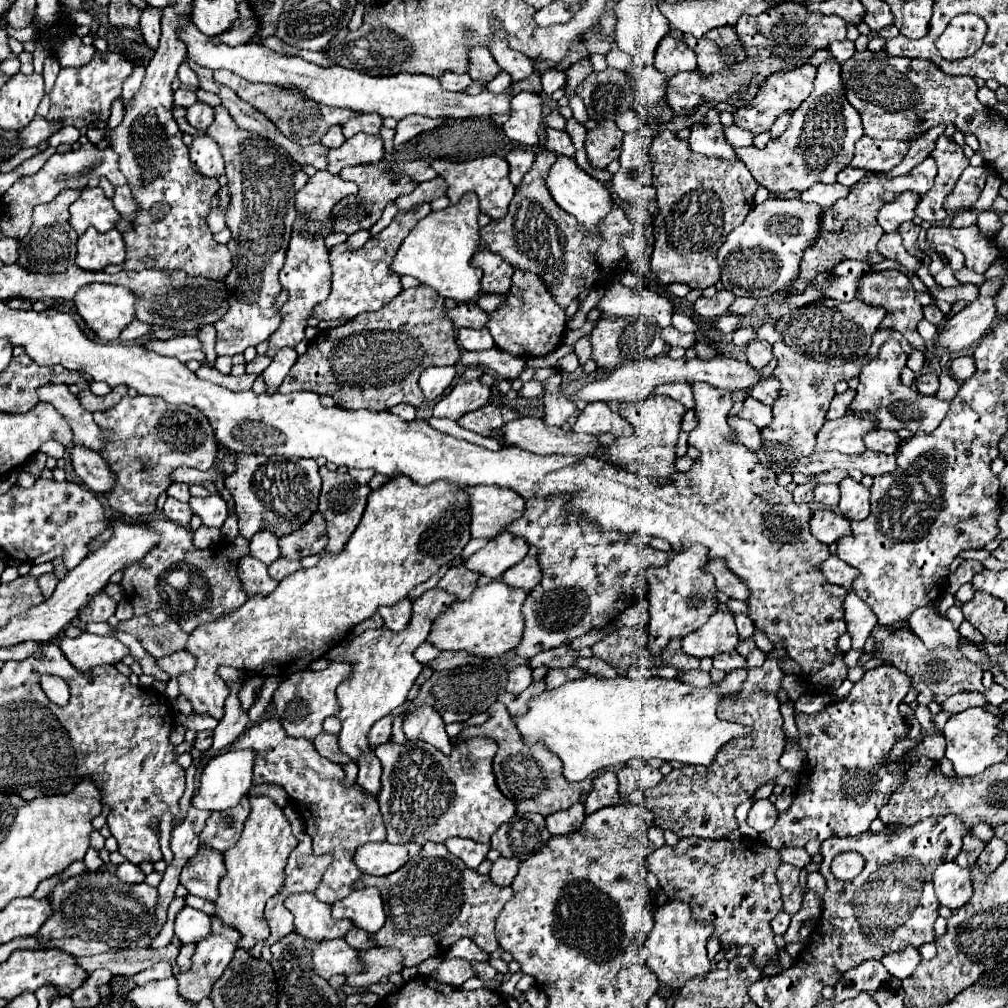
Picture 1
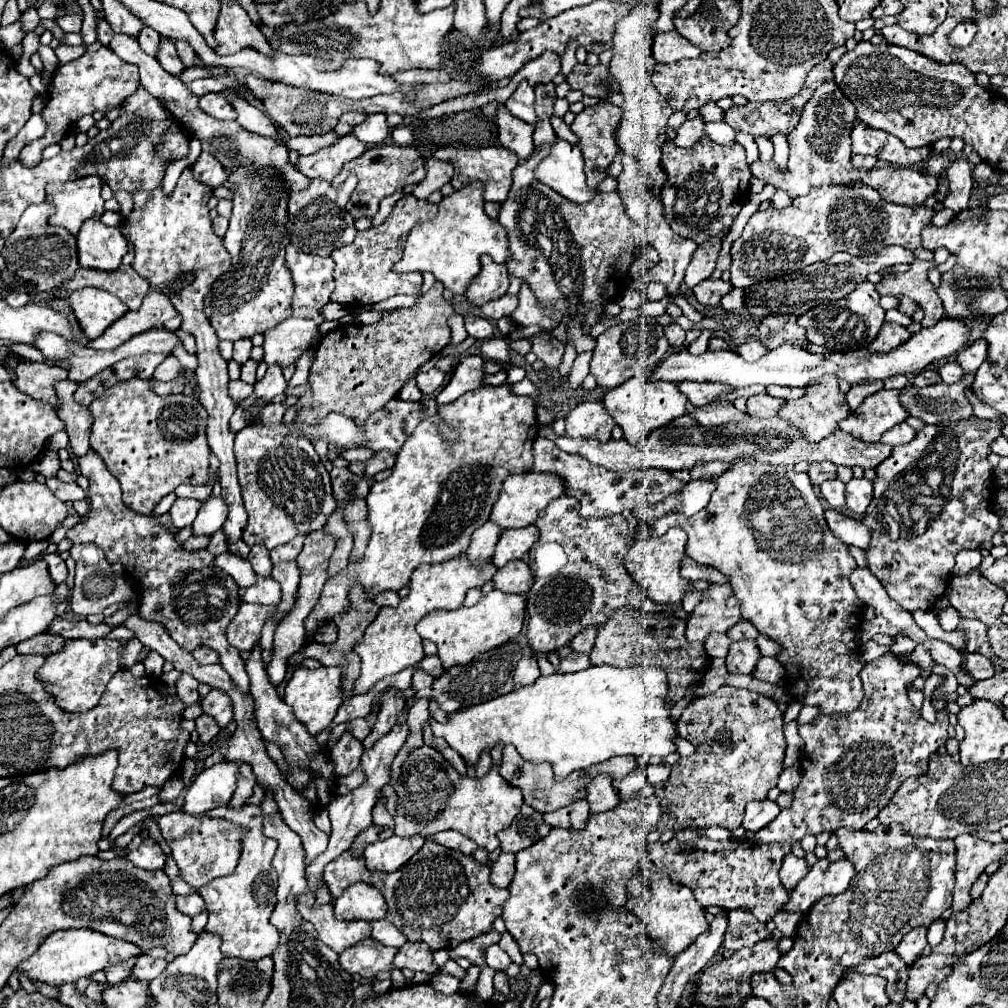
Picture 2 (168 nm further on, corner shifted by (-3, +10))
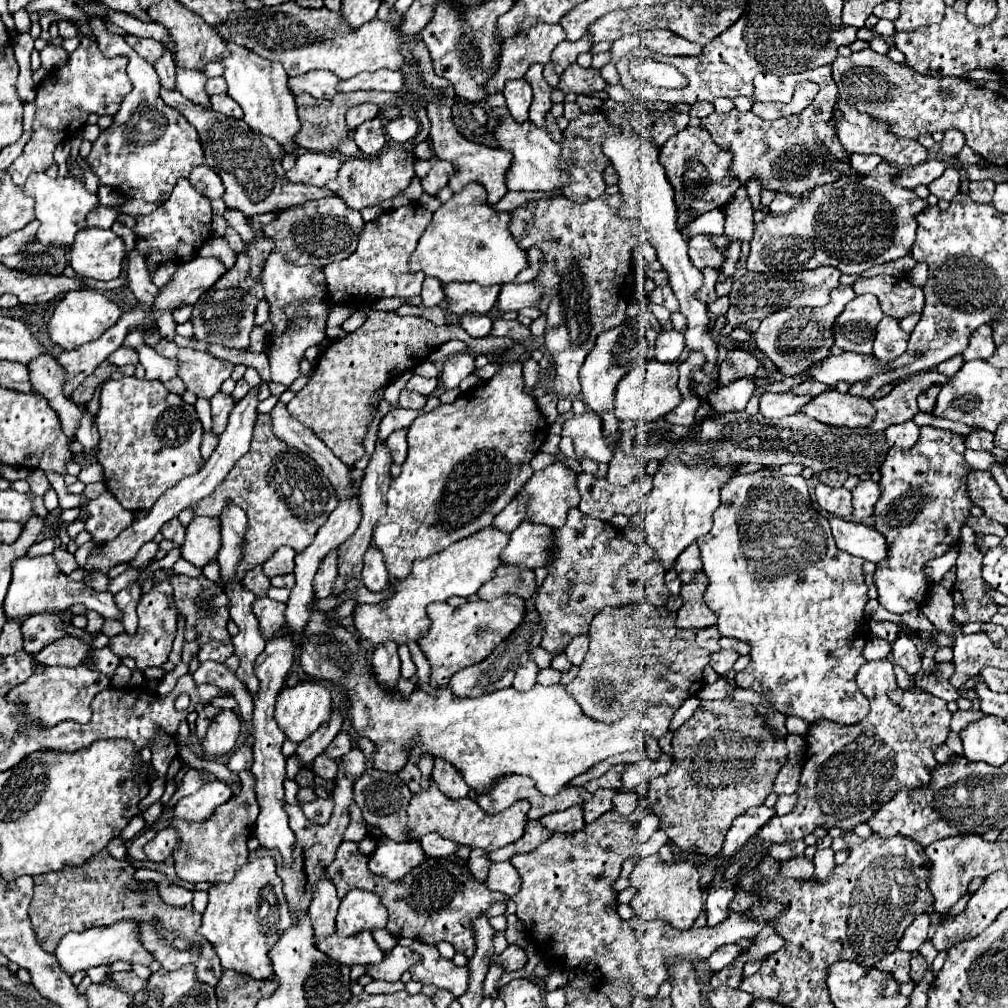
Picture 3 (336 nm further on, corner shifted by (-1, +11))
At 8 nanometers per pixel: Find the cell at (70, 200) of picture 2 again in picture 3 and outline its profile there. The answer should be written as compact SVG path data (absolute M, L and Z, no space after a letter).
M31 173L31 177L23 185L27 195L35 199L35 219L41 223L37 231L37 239L41 243L55 245L71 245L73 237L83 225L87 225L87 215L99 205L97 193L89 193L85 183L75 177L47 177L45 173Z

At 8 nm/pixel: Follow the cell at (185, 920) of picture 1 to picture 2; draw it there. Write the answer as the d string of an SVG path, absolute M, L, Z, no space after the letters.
M197 892L187 894L187 896L175 896L175 906L177 906L179 912L183 912L183 914L187 914L187 916L191 916L191 918L193 918L195 914L199 914L201 910L205 910L203 898L201 898Z

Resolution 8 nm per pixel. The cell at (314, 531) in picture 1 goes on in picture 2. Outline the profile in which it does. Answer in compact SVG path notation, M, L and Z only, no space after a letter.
M297 536L293 542L289 544L283 544L283 546L277 546L271 550L271 562L273 564L281 564L281 562L289 562L289 560L295 560L297 554L301 552L301 546L303 546L303 536Z

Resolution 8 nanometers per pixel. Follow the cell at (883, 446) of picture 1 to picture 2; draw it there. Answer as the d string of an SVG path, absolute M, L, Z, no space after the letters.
M901 422L901 424L893 426L893 430L887 430L881 436L881 442L883 444L889 444L889 446L899 446L899 444L911 442L913 438L915 438L915 430L907 422Z

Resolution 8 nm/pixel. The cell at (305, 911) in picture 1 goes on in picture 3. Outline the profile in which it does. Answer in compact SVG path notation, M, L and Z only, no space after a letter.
M369 931L357 933L355 937L339 937L337 933L331 933L325 939L317 941L317 949L349 967L379 963L383 959L383 951L377 947Z

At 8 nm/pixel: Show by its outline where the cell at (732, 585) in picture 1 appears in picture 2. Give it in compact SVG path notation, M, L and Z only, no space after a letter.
M689 556L681 560L681 576L691 582L707 580L707 582L717 582L717 584L727 584L725 576L719 570L713 570L709 566L697 566L697 562L693 562L693 558Z

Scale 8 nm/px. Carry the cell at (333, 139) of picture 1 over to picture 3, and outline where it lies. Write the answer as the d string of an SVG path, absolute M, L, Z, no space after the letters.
M365 103L365 105L353 107L353 109L347 111L347 127L349 127L349 129L357 129L361 123L377 117L377 113L379 113L379 107L377 107L377 105Z

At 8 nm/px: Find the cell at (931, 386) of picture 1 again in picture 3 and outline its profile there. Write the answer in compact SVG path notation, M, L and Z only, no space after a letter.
M931 385L931 389L925 389L921 395L919 395L919 409L925 411L925 413L931 413L931 409L935 407L935 399L937 399L937 393L939 393L939 385Z

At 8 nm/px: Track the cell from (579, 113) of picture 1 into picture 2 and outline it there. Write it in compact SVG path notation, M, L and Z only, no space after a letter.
M571 40L569 44L567 44L567 48L565 48L565 52L561 54L561 72L567 76L571 70L573 70L573 66L577 64L577 60L575 60L575 48L577 48L577 40Z

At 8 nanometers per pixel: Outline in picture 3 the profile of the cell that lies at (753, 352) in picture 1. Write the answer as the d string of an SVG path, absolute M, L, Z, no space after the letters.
M731 349L727 353L727 359L719 367L719 381L721 385L729 385L731 381L755 373L759 367L759 361L747 351L747 349Z

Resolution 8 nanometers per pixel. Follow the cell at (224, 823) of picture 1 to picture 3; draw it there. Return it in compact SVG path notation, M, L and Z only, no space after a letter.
M241 745L229 759L227 767L233 773L241 773L241 771L251 771L251 761L253 761L253 753L249 745Z

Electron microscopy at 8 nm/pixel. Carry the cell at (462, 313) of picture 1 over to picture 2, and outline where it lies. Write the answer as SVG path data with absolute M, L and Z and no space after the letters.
M505 294L505 296L501 296L499 300L487 302L485 306L481 306L479 312L481 312L481 316L487 318L487 320L499 320L499 318L503 318L503 316L509 316L509 314L517 308L517 304L519 304L517 296Z

